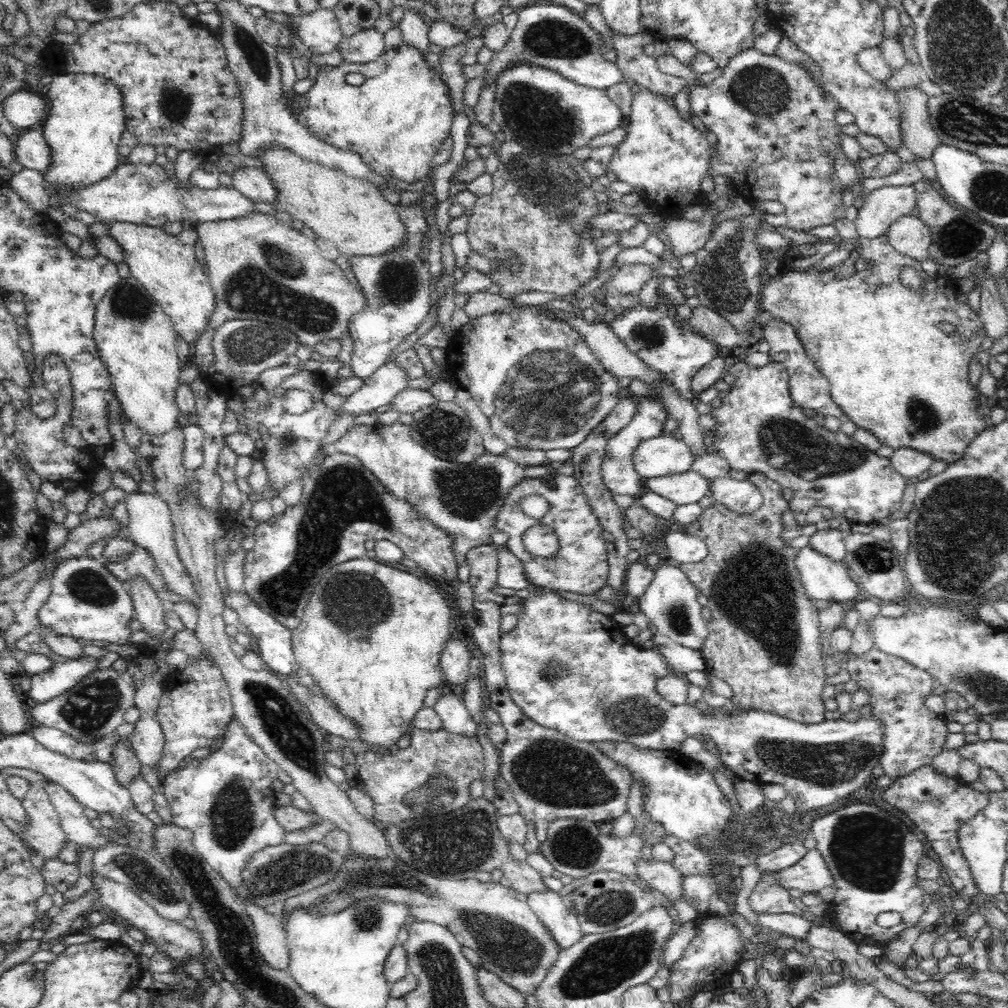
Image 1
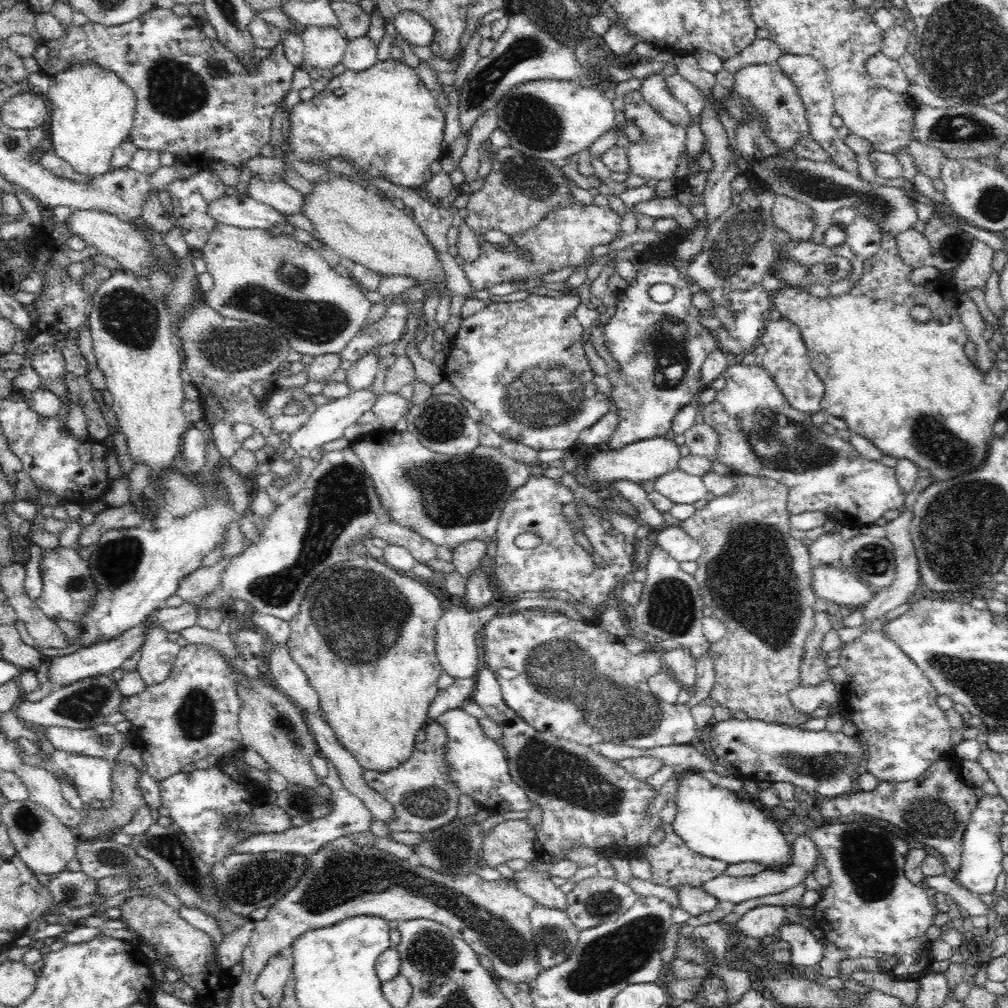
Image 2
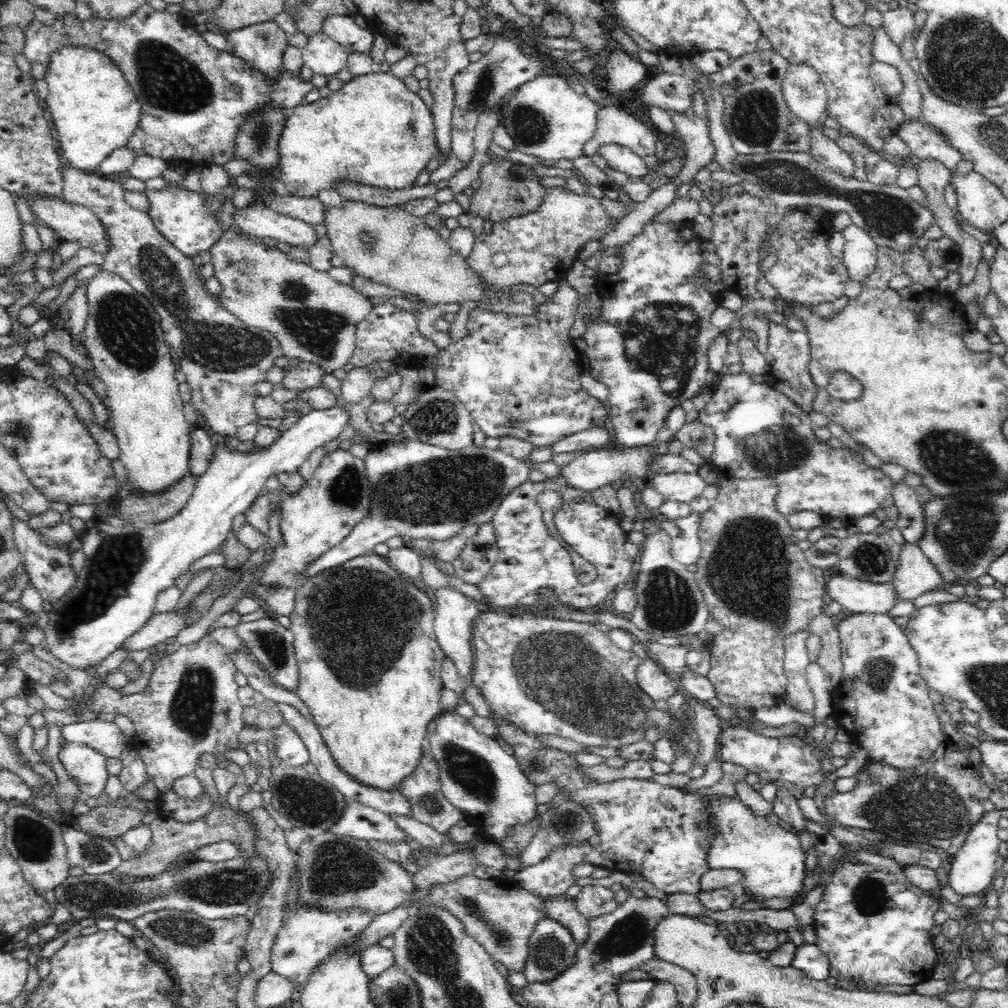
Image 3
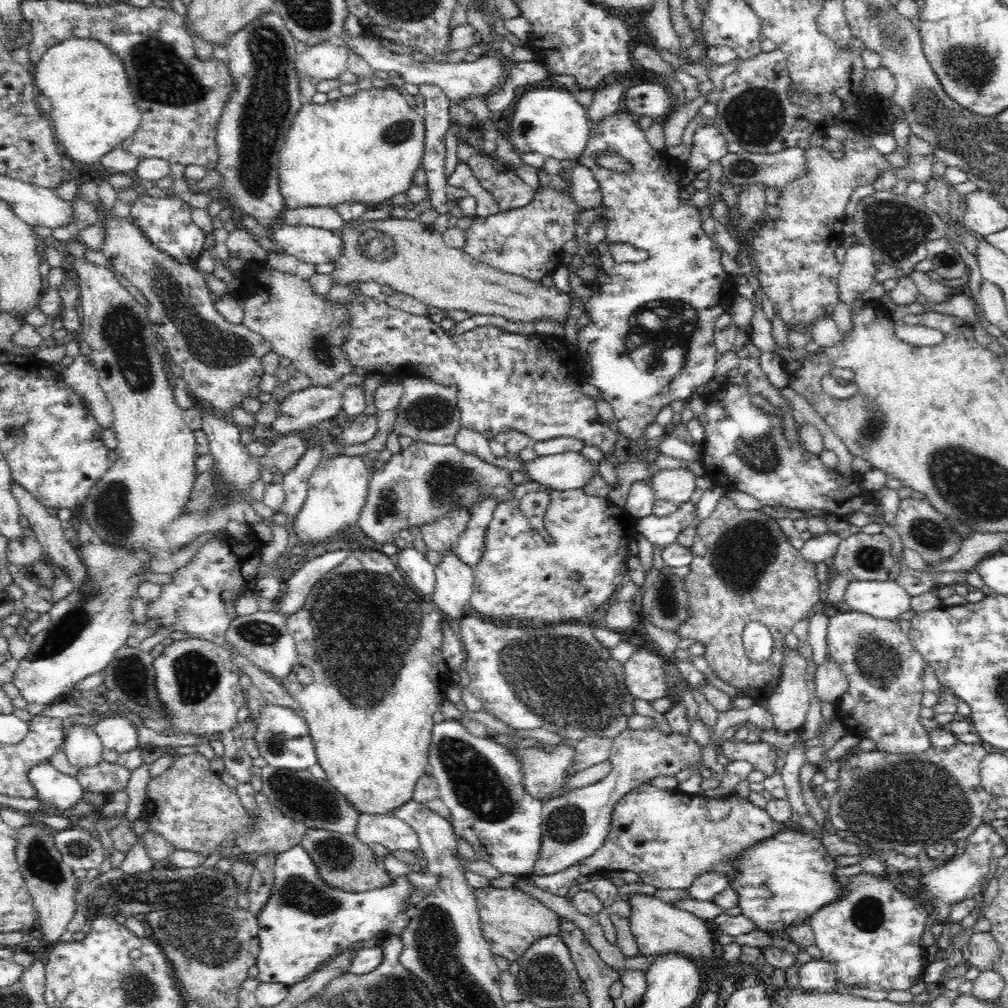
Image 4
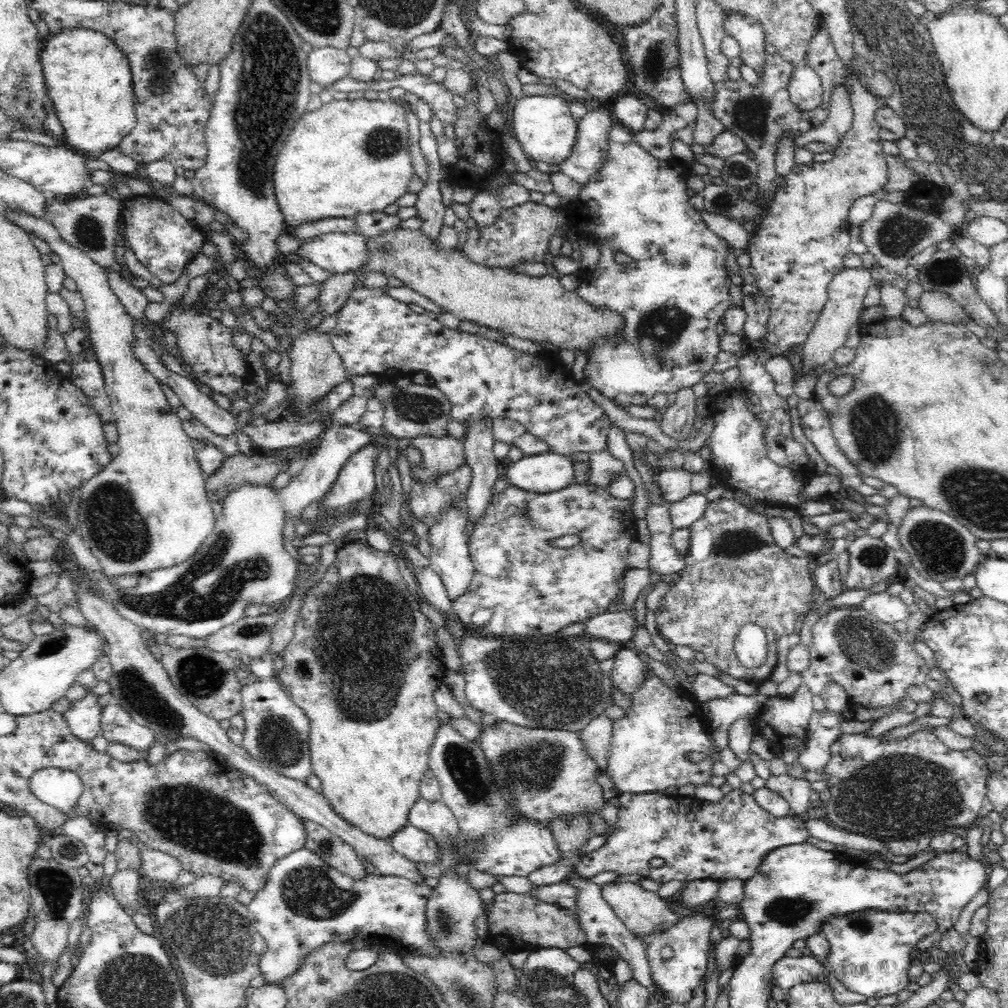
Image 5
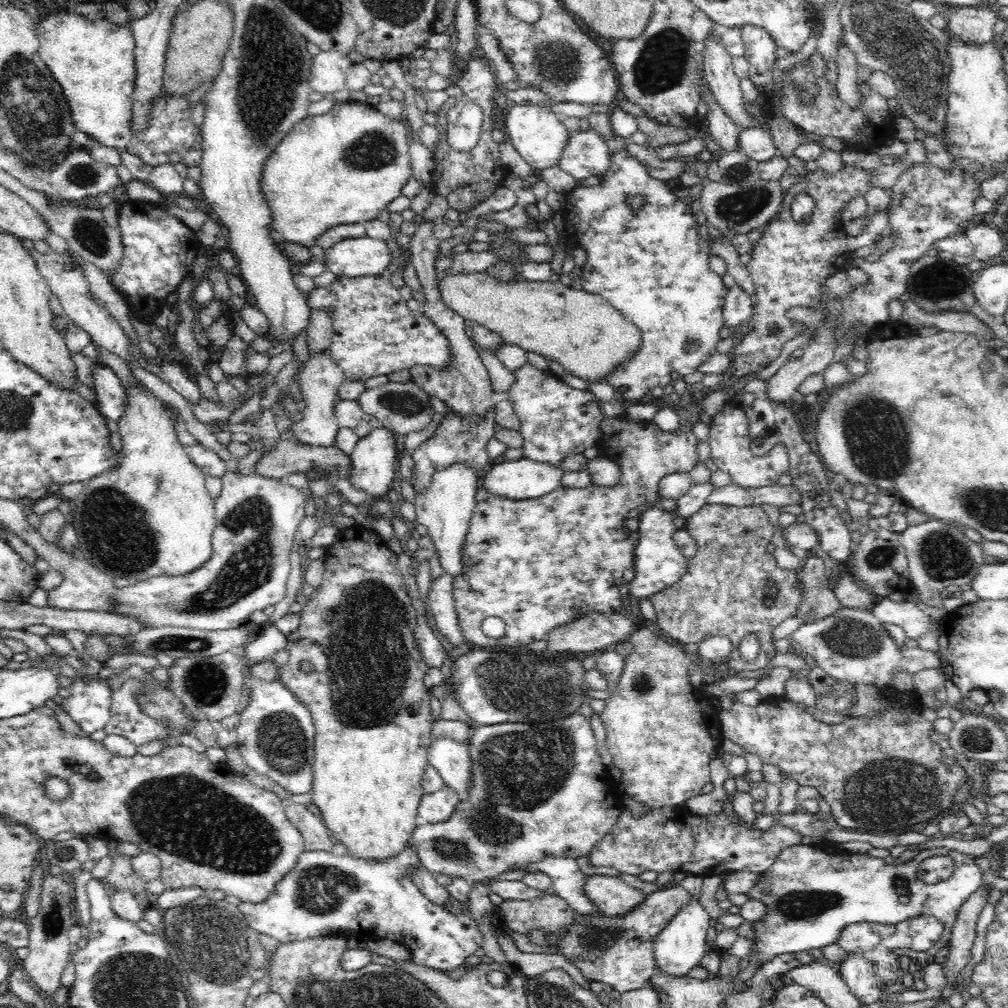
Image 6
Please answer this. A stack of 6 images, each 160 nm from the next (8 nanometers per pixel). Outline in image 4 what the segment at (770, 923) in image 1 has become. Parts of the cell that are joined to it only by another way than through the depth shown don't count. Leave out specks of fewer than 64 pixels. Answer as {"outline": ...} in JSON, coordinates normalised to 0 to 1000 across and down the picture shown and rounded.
{"outline":[[[806,951],[797,956],[792,964],[793,980],[805,986],[825,986],[830,968],[827,957],[817,951]]]}

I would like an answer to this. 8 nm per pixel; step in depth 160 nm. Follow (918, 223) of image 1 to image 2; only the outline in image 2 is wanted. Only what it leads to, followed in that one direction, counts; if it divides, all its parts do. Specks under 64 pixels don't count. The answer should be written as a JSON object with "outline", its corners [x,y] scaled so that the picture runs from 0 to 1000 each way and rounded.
{"outline":[[[905,225],[887,236],[893,255],[905,267],[908,268],[921,262],[924,244],[917,232],[913,232],[911,228],[907,228],[907,225]]]}

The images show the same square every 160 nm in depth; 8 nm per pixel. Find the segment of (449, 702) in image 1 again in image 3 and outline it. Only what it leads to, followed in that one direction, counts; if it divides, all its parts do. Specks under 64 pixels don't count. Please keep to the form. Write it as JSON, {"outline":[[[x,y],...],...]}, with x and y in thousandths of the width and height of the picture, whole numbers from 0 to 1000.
{"outline":[[[447,704],[438,706],[438,708],[432,713],[432,715],[433,725],[430,728],[425,726],[421,743],[425,744],[426,748],[429,748],[429,750],[432,751],[437,764],[437,777],[438,780],[438,785],[440,789],[442,789],[442,793],[450,799],[450,802],[454,803],[454,805],[458,807],[459,813],[462,813],[466,818],[469,818],[472,821],[472,827],[477,830],[478,835],[490,836],[498,844],[498,835],[504,831],[503,829],[512,818],[515,818],[516,816],[523,816],[525,813],[528,813],[536,808],[532,805],[534,797],[532,796],[530,779],[528,779],[528,777],[524,775],[524,772],[522,772],[522,769],[516,765],[512,752],[510,750],[506,750],[506,748],[500,744],[499,737],[492,731],[484,731],[480,730],[480,728],[476,728],[476,726],[472,724],[471,720],[468,720],[464,712],[460,712],[460,710],[456,710],[456,708],[452,708],[450,704]]]}

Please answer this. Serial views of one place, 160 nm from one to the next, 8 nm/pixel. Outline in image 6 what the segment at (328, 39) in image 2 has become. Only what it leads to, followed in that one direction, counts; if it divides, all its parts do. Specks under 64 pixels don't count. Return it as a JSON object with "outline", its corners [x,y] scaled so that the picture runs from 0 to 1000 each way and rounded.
{"outline":[[[334,50],[317,51],[311,56],[306,81],[311,90],[329,93],[343,87],[343,75],[354,58]]]}

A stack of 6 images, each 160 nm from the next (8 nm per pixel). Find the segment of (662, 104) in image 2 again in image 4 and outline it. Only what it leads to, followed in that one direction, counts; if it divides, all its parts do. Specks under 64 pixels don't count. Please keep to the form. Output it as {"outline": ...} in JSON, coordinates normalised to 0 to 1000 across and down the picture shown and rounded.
{"outline":[[[698,124],[689,129],[685,156],[678,162],[680,168],[696,171],[704,161],[713,159],[722,151],[721,139],[708,124]]]}

